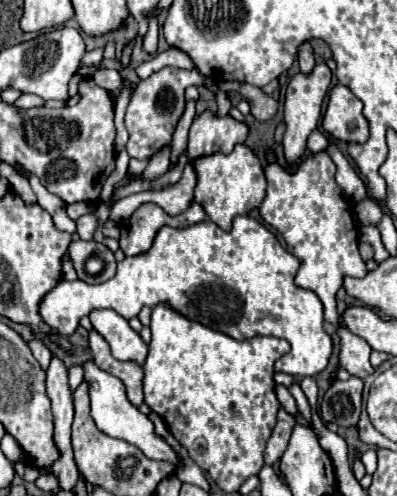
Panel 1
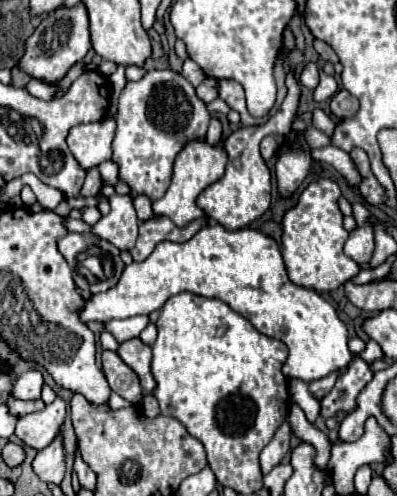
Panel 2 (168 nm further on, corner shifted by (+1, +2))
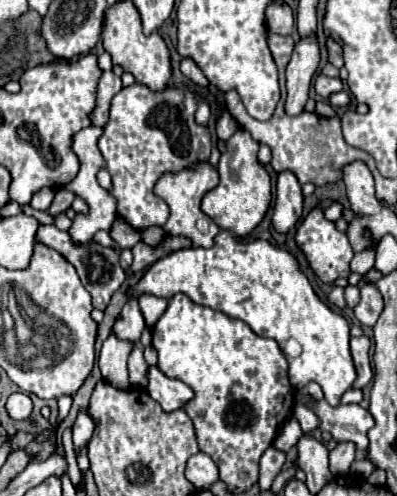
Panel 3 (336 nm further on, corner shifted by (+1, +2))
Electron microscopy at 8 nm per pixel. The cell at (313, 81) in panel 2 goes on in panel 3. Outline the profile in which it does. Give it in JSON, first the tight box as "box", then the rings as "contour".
{"box":[315,74,343,98],"contour":[[[319,74],[315,78],[315,92],[321,96],[321,98],[327,98],[331,92],[337,92],[337,90],[343,90],[343,84],[339,78],[327,78],[323,74]]]}

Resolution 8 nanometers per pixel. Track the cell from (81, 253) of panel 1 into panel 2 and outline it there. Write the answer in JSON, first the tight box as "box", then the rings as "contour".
{"box":[57,234,123,294],"contour":[[[67,234],[61,240],[57,240],[57,250],[67,260],[73,280],[83,290],[83,294],[105,292],[119,282],[119,276],[123,272],[123,260],[121,250],[115,248],[111,242],[99,240],[93,234]]]}

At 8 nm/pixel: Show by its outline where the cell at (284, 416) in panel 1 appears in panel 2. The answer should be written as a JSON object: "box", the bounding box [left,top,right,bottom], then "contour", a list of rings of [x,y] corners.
{"box":[259,422,291,474],"contour":[[[283,422],[279,426],[279,430],[275,432],[273,440],[263,448],[259,460],[261,460],[261,472],[263,474],[269,474],[277,464],[283,462],[283,458],[289,454],[289,440],[291,440],[291,430],[289,430],[289,424]]]}

